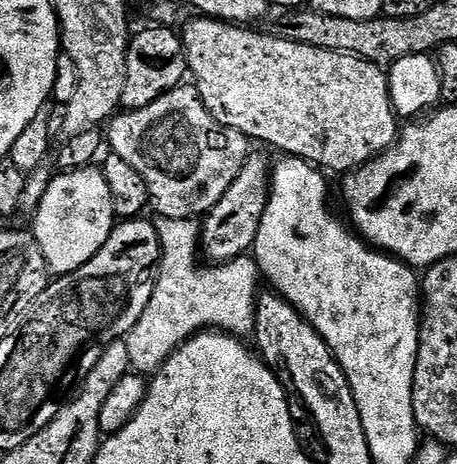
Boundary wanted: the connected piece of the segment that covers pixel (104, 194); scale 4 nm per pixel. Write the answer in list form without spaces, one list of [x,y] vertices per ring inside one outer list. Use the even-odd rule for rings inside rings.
[[[97,168],[58,173],[50,180],[47,192],[43,192],[43,200],[32,218],[33,239],[39,244],[50,271],[57,276],[75,272],[103,248],[115,225],[111,188],[107,188],[104,173]]]

